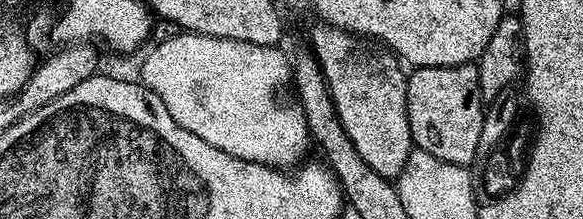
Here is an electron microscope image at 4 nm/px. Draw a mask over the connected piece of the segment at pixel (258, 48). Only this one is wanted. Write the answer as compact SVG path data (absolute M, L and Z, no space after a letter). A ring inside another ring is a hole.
M181 31L176 35L178 37L169 37L166 41L159 42L146 55L139 74L140 80L151 91L155 91L159 99L163 99L163 107L171 111L171 119L175 119L179 127L187 127L191 135L199 135L199 139L211 143L211 147L227 151L229 157L274 167L296 166L306 156L304 153L311 149L307 119L300 104L281 106L277 102L277 93L273 90L280 83L281 77L290 76L290 58L285 58L277 45L256 45L218 37L204 37L201 33L188 31Z

